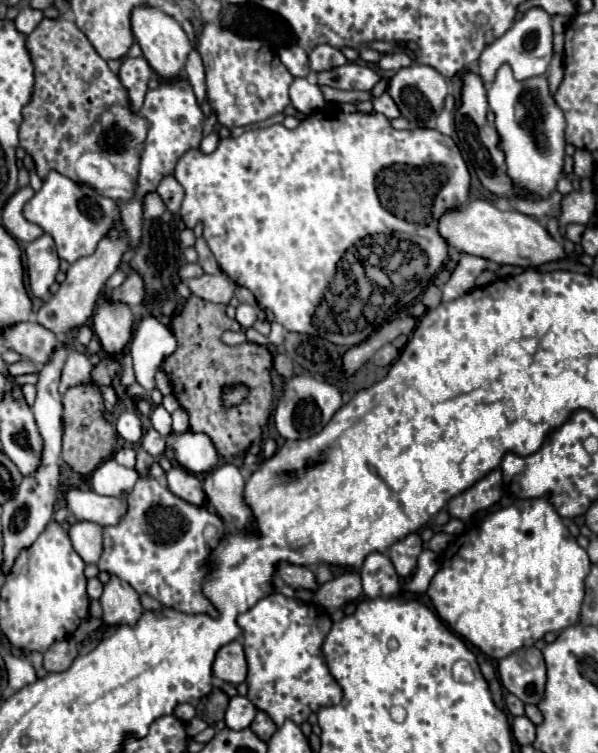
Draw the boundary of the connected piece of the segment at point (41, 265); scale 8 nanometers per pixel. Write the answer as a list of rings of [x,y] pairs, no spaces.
[[[44,234],[36,238],[32,244],[26,244],[26,268],[28,268],[28,284],[34,298],[46,298],[48,288],[54,284],[60,258],[54,248],[52,236]]]

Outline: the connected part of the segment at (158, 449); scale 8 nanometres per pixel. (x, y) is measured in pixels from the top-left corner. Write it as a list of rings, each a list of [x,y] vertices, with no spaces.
[[[150,428],[140,442],[140,448],[144,448],[144,452],[148,452],[152,458],[158,458],[160,454],[164,454],[166,450],[166,436],[158,434],[154,428]]]

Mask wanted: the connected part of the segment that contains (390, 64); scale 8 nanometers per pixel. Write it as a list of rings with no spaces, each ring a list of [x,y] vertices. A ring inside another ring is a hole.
[[[396,52],[396,54],[382,56],[380,62],[378,62],[378,68],[380,70],[400,70],[400,68],[406,68],[408,64],[414,64],[412,58],[404,52]]]

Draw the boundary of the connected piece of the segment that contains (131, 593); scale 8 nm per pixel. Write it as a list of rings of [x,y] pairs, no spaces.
[[[112,576],[110,582],[104,586],[104,594],[100,598],[104,610],[104,624],[118,626],[118,624],[136,624],[140,618],[142,606],[138,592],[124,580]]]

